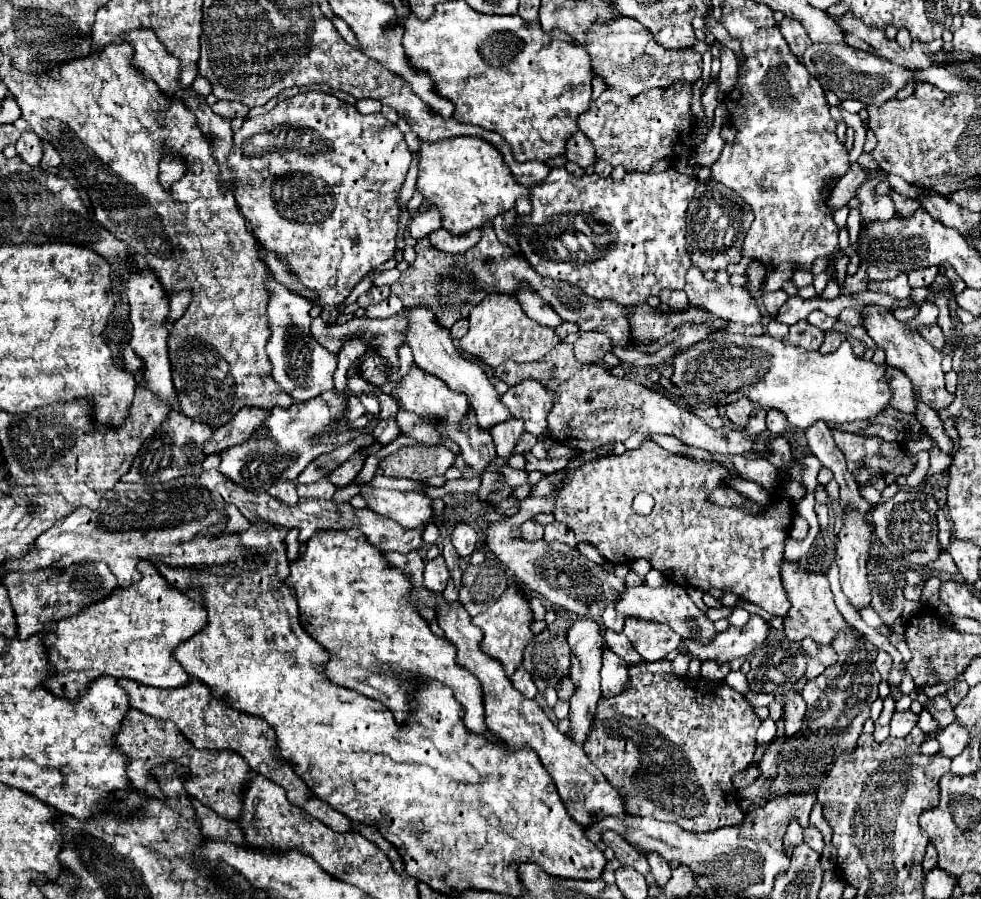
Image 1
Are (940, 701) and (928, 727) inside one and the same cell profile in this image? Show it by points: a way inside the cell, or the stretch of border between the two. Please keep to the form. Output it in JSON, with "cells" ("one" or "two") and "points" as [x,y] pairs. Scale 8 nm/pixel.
{"cells":"two","points":[[924,708],[927,709],[927,711],[929,711],[929,713],[933,715],[933,717],[938,721],[938,726],[940,728]]}

